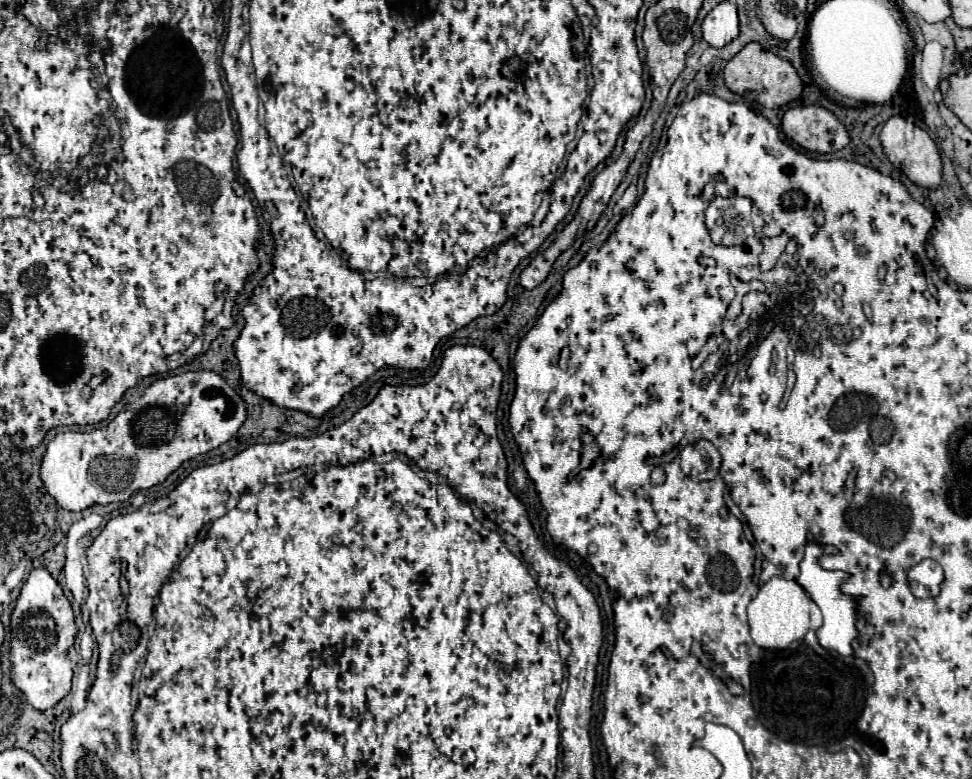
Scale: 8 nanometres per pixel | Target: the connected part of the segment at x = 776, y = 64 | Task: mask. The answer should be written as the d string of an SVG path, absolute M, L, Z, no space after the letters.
M748 43L738 55L734 55L726 63L724 83L732 93L746 97L750 101L758 101L760 105L764 105L768 109L784 107L790 101L796 101L802 93L802 81L800 81L798 73L794 71L792 63L766 51L760 43Z

